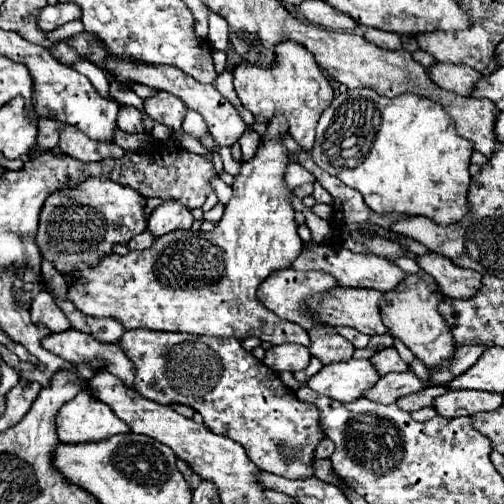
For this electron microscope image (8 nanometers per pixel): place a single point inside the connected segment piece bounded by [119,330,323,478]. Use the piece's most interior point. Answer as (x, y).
(237, 396)

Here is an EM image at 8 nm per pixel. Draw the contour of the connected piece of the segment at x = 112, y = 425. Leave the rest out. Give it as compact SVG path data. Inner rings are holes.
M79 392L57 412L57 436L65 444L83 444L107 440L115 434L127 434L129 426L113 410Z

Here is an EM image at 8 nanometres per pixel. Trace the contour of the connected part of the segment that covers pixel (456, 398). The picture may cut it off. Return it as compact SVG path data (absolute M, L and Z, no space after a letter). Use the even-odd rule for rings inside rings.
M447 390L443 396L435 398L433 408L437 410L437 414L445 418L455 418L455 416L473 416L477 412L495 410L501 404L503 404L501 394L483 392L483 390ZM457 410L467 410L467 412L457 412Z

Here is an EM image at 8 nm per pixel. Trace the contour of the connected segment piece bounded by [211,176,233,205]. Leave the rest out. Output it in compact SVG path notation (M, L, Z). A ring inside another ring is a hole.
M215 176L215 178L211 180L211 185L213 186L214 191L217 194L219 202L227 205L233 193L231 186L227 185L218 176Z

